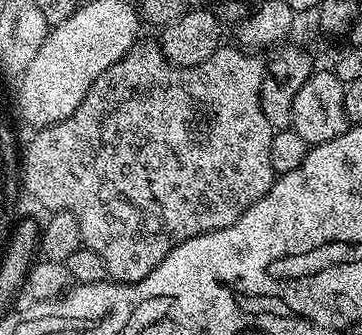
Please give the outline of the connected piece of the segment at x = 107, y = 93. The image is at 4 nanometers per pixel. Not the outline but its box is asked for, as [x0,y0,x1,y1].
[20,40,276,285]

